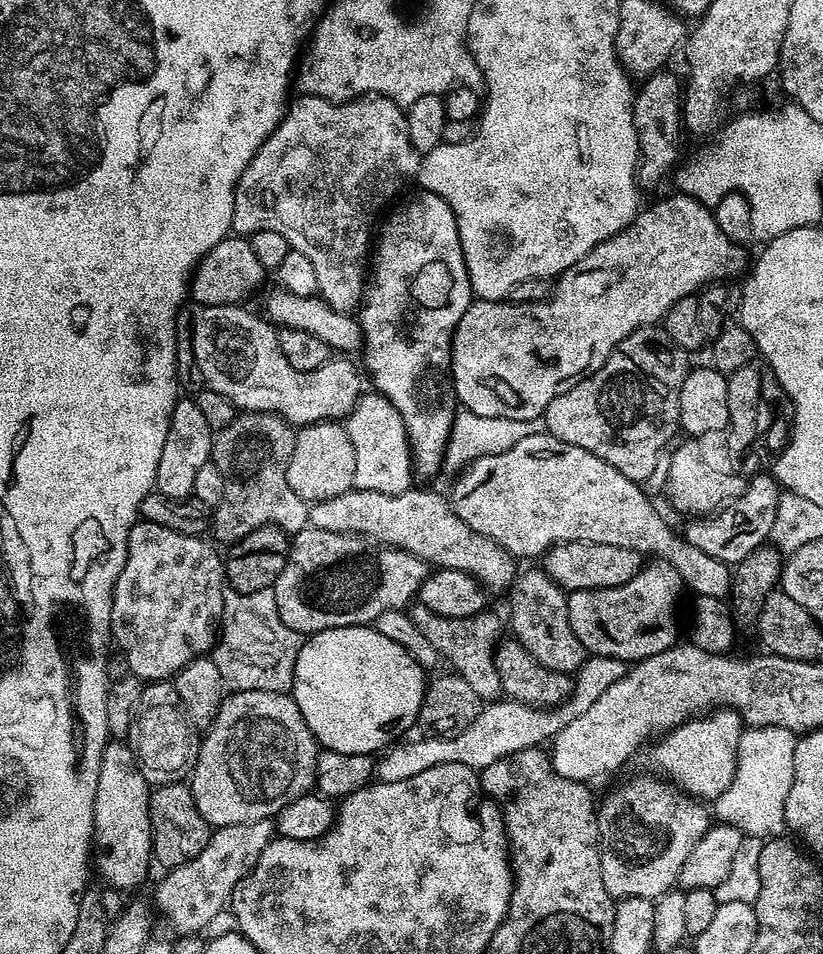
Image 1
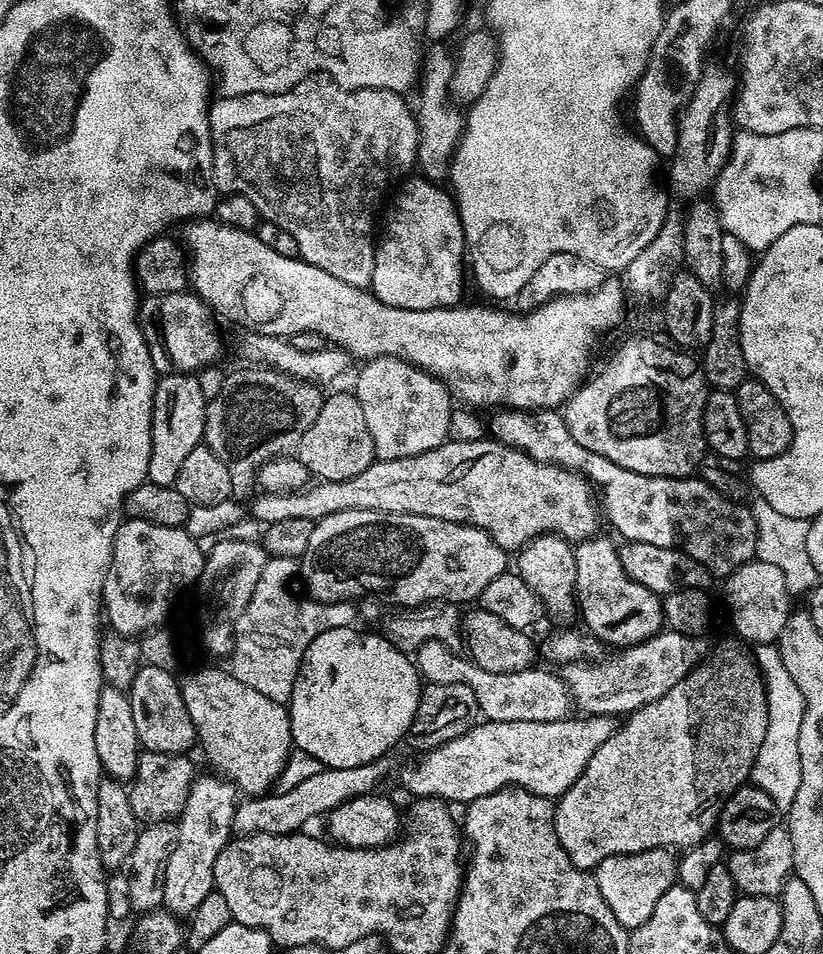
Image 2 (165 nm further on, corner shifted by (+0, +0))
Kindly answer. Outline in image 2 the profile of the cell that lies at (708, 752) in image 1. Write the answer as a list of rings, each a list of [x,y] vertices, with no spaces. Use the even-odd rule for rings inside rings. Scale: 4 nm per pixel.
[[[720,644],[678,686],[642,706],[586,762],[582,774],[555,801],[556,833],[574,866],[595,870],[606,858],[655,848],[687,850],[713,835],[720,812],[752,775],[768,725],[768,695],[755,659],[732,644]]]

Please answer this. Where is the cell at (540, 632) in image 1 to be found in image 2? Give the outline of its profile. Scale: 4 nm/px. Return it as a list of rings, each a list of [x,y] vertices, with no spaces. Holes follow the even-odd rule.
[[[547,535],[535,536],[533,540],[519,549],[514,560],[515,571],[534,590],[534,594],[540,599],[540,607],[545,617],[553,620],[553,625],[568,626],[578,616],[576,602],[576,553],[573,545],[560,536]]]

